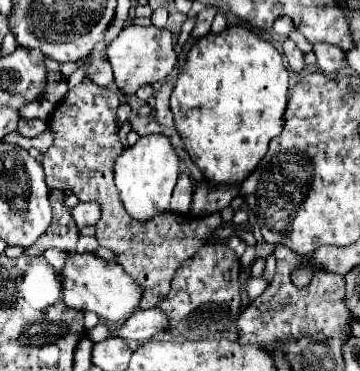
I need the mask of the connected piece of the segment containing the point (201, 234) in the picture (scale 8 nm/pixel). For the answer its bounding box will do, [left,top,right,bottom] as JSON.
[42,78,222,308]

